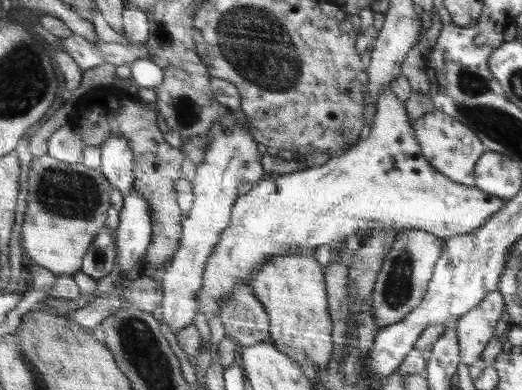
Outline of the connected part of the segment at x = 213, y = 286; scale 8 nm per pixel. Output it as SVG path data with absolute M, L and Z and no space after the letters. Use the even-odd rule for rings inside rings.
M386 87L386 89L382 89L382 93L380 93L380 97L378 97L378 101L376 101L376 115L374 115L374 121L372 121L372 127L369 128L369 131L366 132L366 137L361 138L360 141L356 142L354 146L352 146L348 151L342 152L338 155L334 155L334 157L330 157L330 159L322 166L318 165L312 165L309 168L306 168L304 170L296 171L296 173L283 173L282 175L274 175L274 177L265 178L262 181L258 181L257 183L253 183L251 185L250 191L248 191L247 195L244 195L239 198L238 201L236 201L236 204L234 206L234 212L232 217L232 222L230 225L228 225L228 228L226 231L224 231L221 234L221 237L219 238L218 244L215 246L213 252L211 253L211 256L209 260L207 261L207 267L205 271L205 275L203 277L203 287L200 288L199 295L196 296L196 302L197 302L197 314L196 318L198 319L198 315L203 314L203 317L206 319L206 322L210 321L210 319L214 319L216 317L220 318L221 315L221 309L222 309L222 303L224 300L230 299L232 293L235 292L235 288L238 287L238 285L249 285L250 281L252 279L252 276L256 272L256 269L262 267L262 265L267 264L269 260L272 260L274 257L280 256L280 255L289 255L289 254L315 254L315 249L320 248L320 246L328 245L336 245L342 241L346 241L348 236L356 235L357 237L360 237L364 239L367 237L368 234L372 233L372 230L376 229L394 229L398 232L408 230L408 229L422 229L426 230L433 235L436 235L437 237L440 237L447 243L451 240L452 237L458 237L460 235L463 235L464 233L470 233L472 231L476 231L478 228L482 228L488 220L491 220L491 217L494 217L496 213L499 212L500 209L503 208L503 206L506 205L506 201L500 200L496 197L491 197L490 194L484 194L482 190L477 189L476 187L467 187L464 185L459 185L458 182L452 182L450 178L445 177L443 174L439 173L439 170L436 170L434 166L431 165L431 163L427 160L427 158L424 157L422 147L420 146L419 139L416 138L416 133L413 125L411 124L411 121L409 119L409 114L407 113L407 107L405 106L405 103L400 101L398 97L394 94L394 91L390 89L390 87Z

